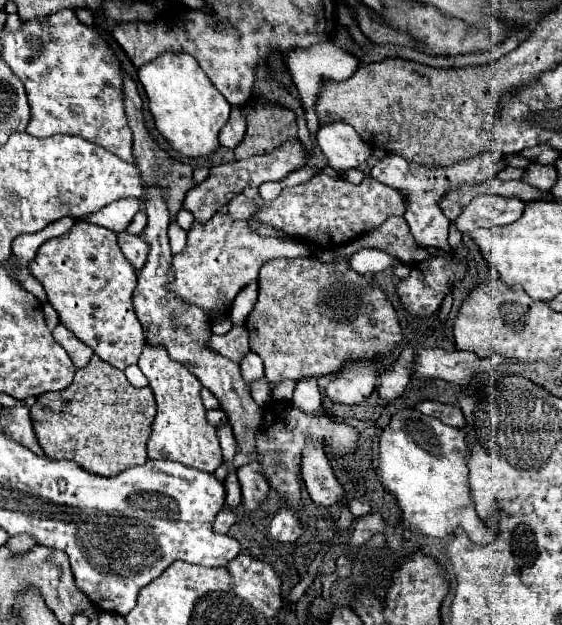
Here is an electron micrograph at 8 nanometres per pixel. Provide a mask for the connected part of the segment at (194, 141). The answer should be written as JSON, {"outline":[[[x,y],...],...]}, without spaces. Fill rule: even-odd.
{"outline":[[[165,52],[153,62],[147,62],[137,72],[139,82],[145,88],[149,110],[155,118],[157,130],[169,140],[169,144],[191,158],[207,156],[219,142],[217,134],[227,124],[231,106],[225,96],[211,84],[197,60],[189,54]]]}

